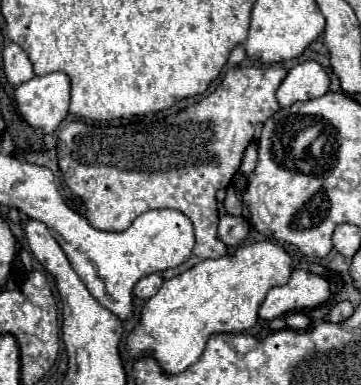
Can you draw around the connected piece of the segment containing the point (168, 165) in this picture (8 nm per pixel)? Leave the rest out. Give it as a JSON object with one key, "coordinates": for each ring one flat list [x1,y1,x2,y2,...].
{"coordinates":[[278,65,232,67,214,93,176,115,116,127,96,127,82,121,62,125,58,133,60,171,70,191,86,203,86,219,94,229,124,231,138,215,166,207,182,211,194,223,196,245,192,257,174,269,140,279,132,289,134,297,150,299,164,281,188,271,198,261,228,253,218,237,216,191,226,189,239,171,256,125,280,109,276,89,284,77,286,69]]}

